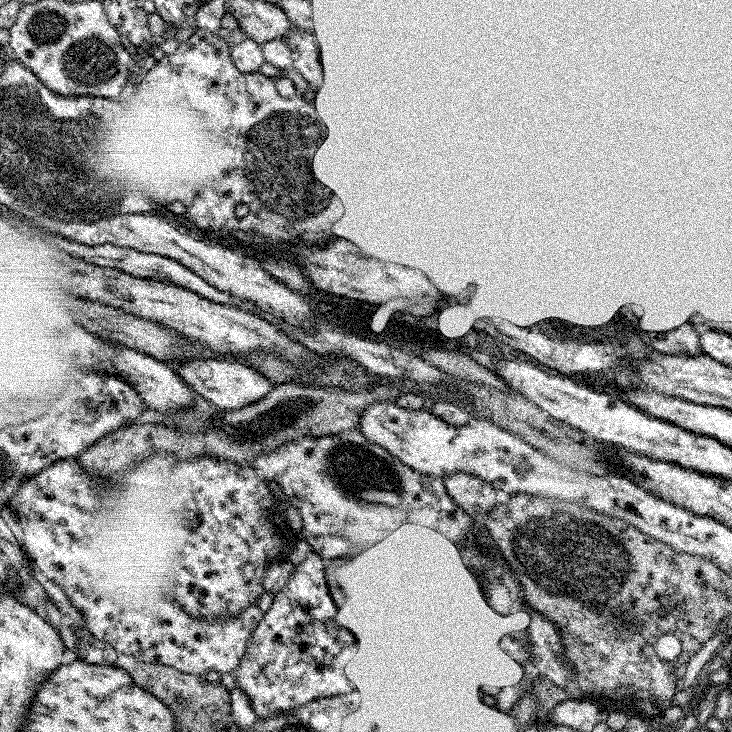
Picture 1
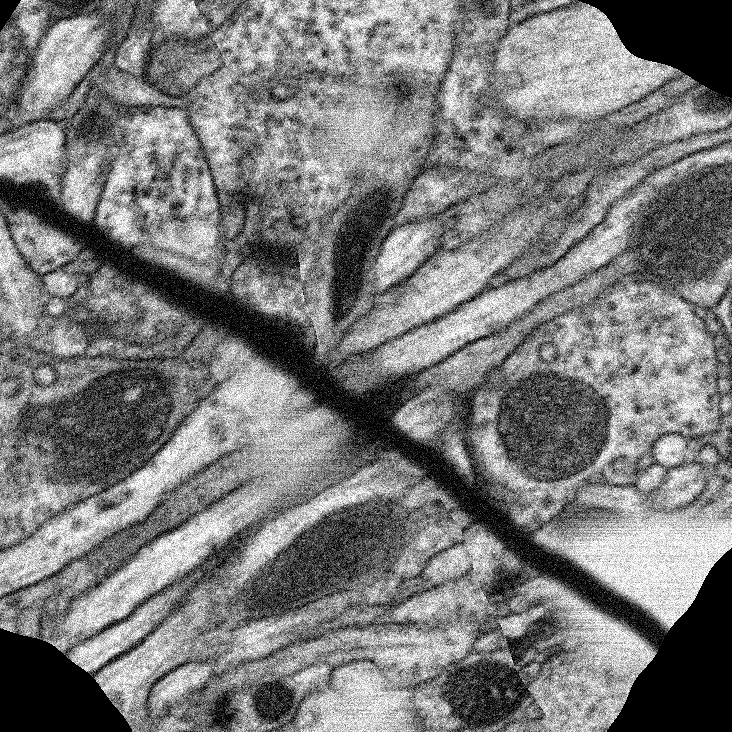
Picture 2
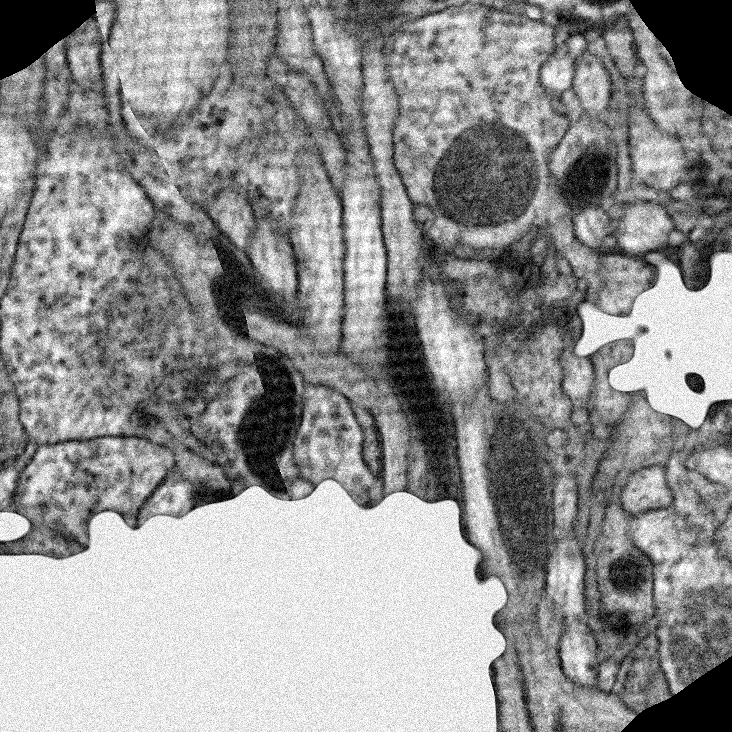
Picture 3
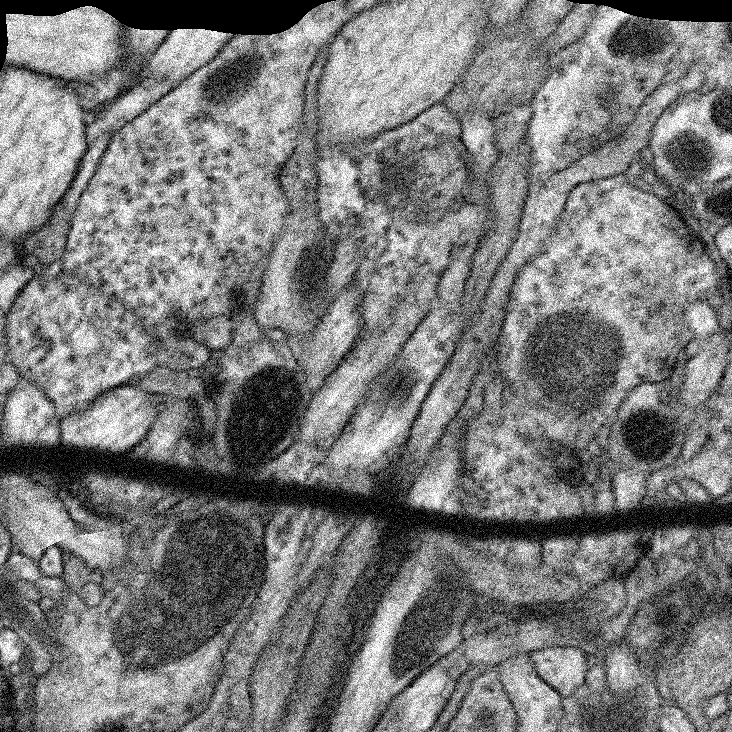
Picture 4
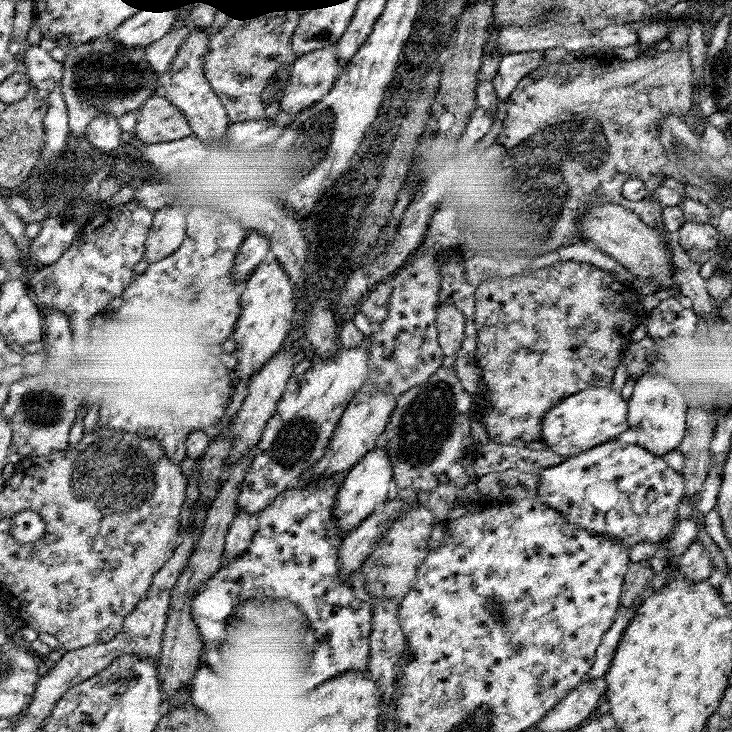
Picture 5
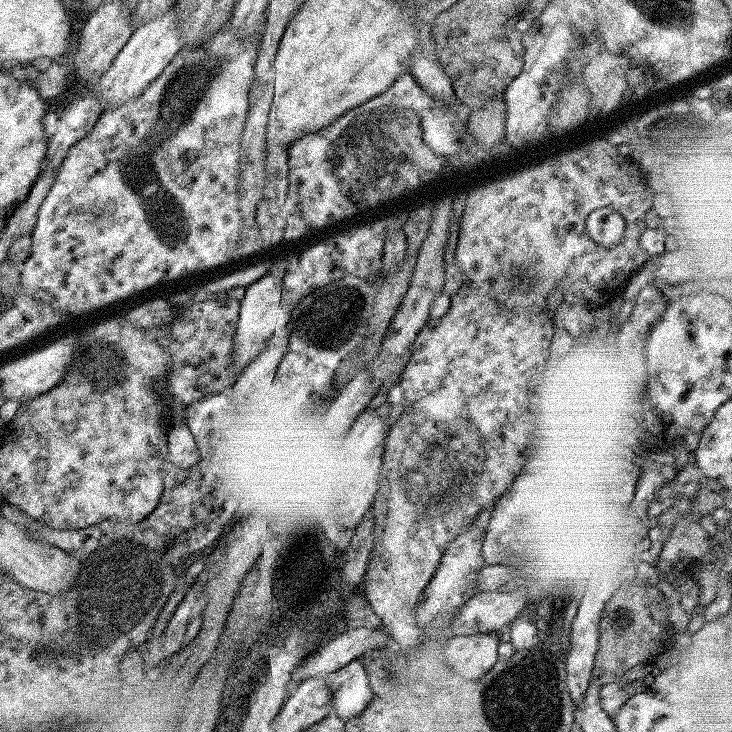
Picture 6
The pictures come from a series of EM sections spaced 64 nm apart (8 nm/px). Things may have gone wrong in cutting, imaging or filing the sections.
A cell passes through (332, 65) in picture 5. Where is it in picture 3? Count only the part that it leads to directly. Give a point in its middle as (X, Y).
(566, 567)

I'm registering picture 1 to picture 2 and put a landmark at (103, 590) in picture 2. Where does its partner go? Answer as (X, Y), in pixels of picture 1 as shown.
(702, 469)

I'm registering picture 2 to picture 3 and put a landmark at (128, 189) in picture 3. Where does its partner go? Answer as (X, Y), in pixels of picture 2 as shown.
(441, 64)

